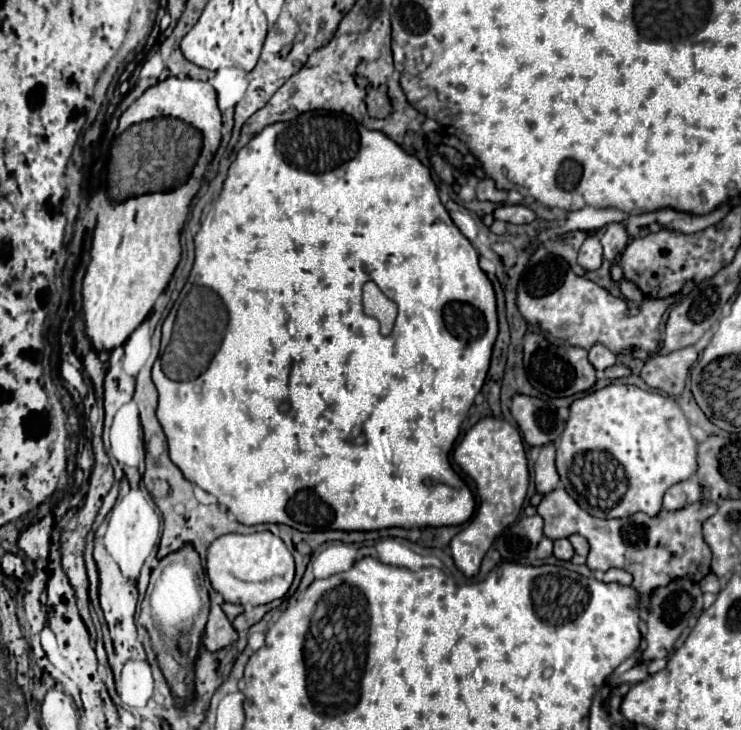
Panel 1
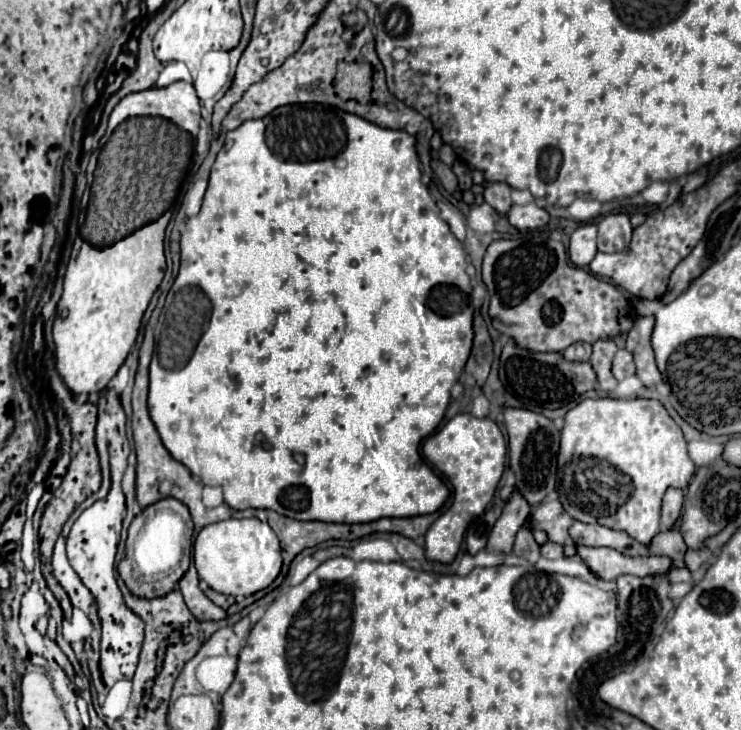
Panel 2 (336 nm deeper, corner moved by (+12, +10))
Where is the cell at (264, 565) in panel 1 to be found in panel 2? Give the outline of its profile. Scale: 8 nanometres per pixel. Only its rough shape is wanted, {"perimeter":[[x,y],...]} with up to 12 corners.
{"perimeter":[[260,519],[206,525],[200,579],[252,595],[280,573],[282,549]]}

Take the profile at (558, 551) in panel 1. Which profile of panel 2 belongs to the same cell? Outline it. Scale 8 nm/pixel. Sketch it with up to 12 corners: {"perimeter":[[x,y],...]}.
{"perimeter":[[548,541],[542,545],[542,557],[560,559],[564,547]]}

